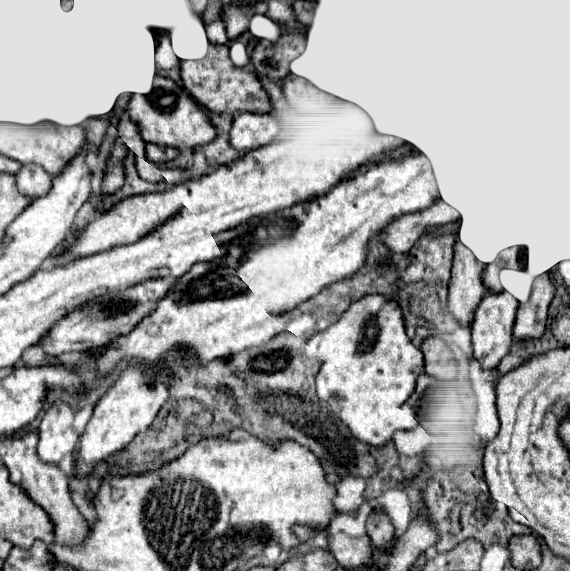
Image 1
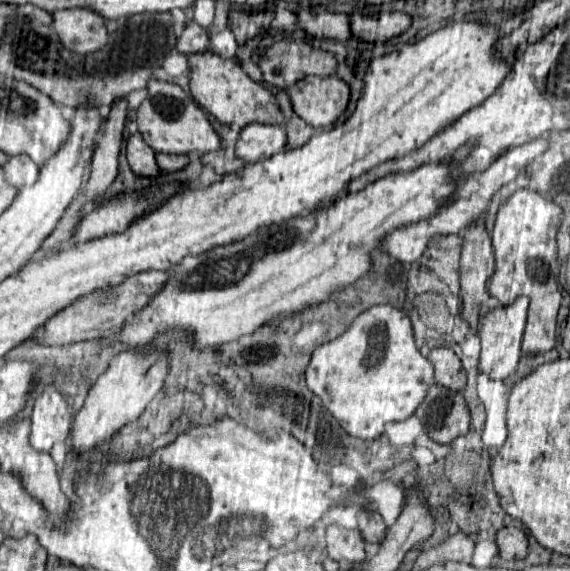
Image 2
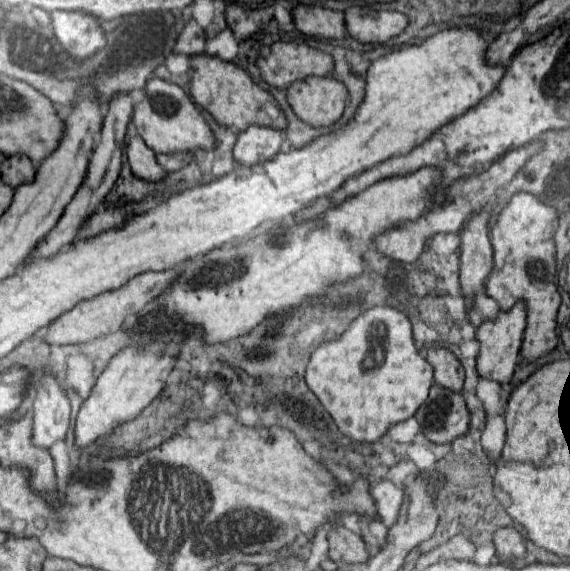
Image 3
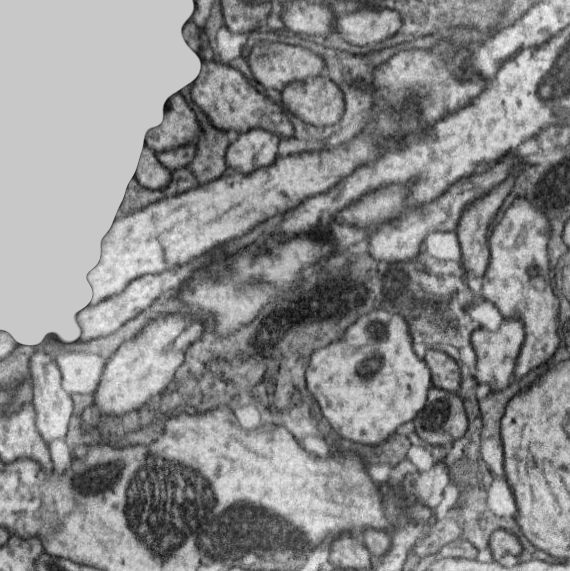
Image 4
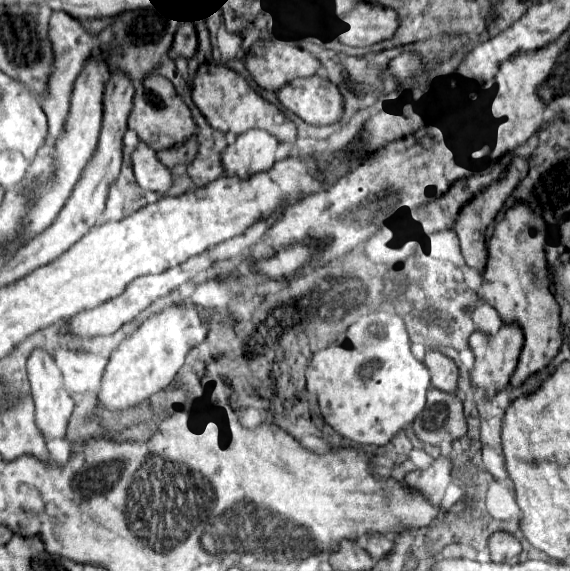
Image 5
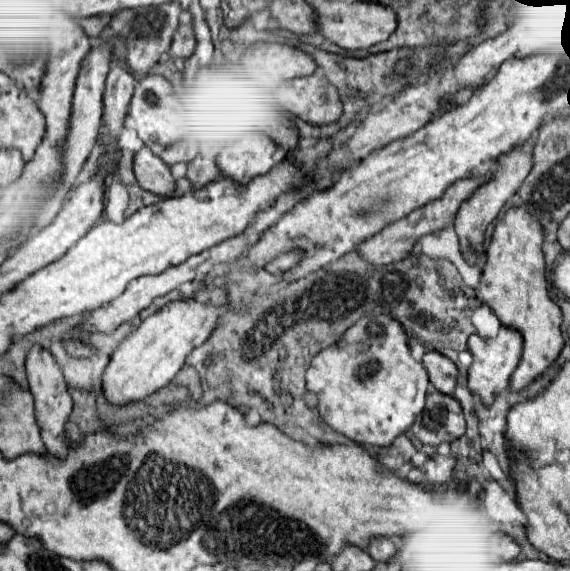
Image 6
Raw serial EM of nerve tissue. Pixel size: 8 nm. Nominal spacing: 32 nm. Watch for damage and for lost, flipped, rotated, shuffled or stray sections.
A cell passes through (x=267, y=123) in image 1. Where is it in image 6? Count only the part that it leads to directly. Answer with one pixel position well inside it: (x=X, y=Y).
(x=252, y=156)

